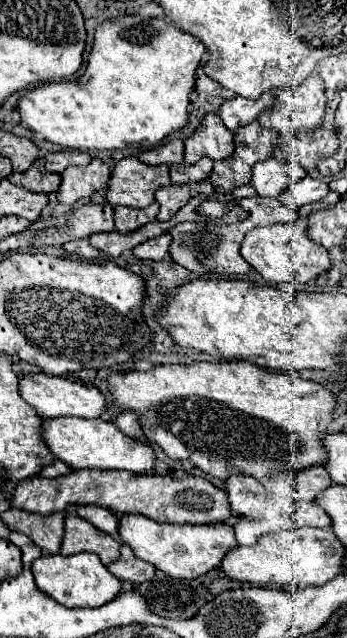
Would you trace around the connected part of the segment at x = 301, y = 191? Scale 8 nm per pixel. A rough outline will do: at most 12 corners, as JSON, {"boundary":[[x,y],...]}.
{"boundary":[[301,178],[277,198],[297,210],[323,200],[329,186],[323,180]]}

